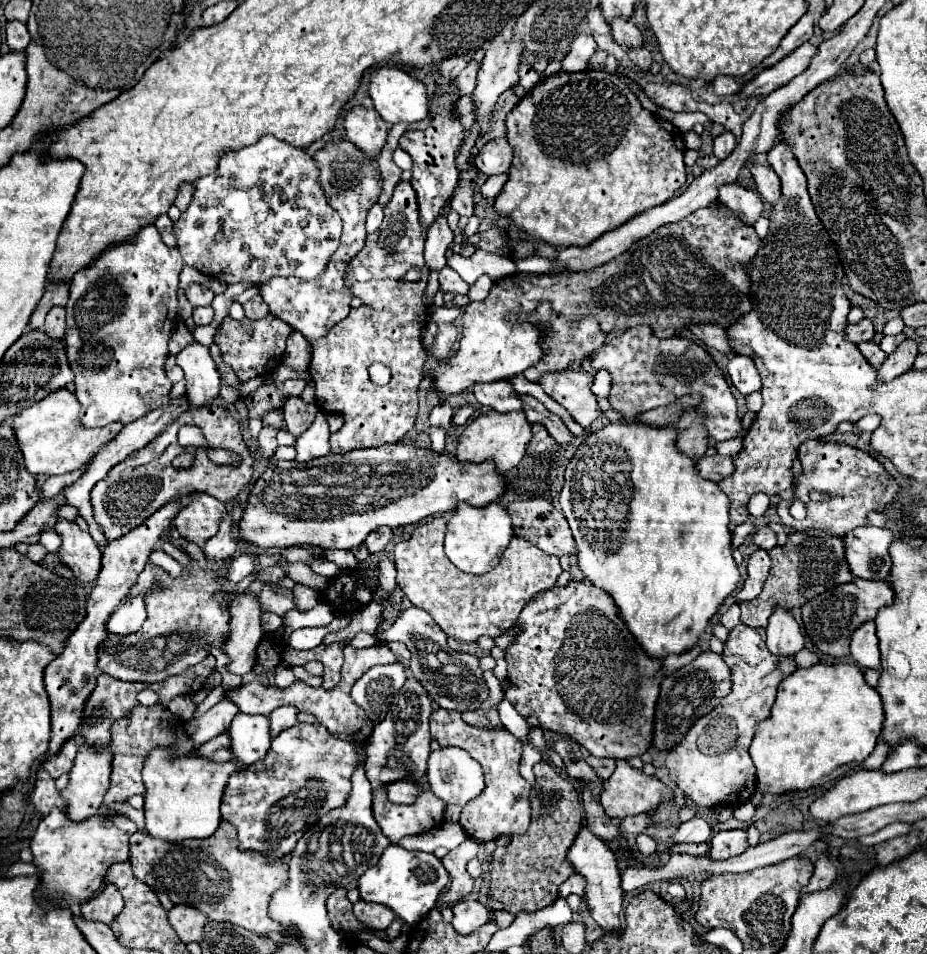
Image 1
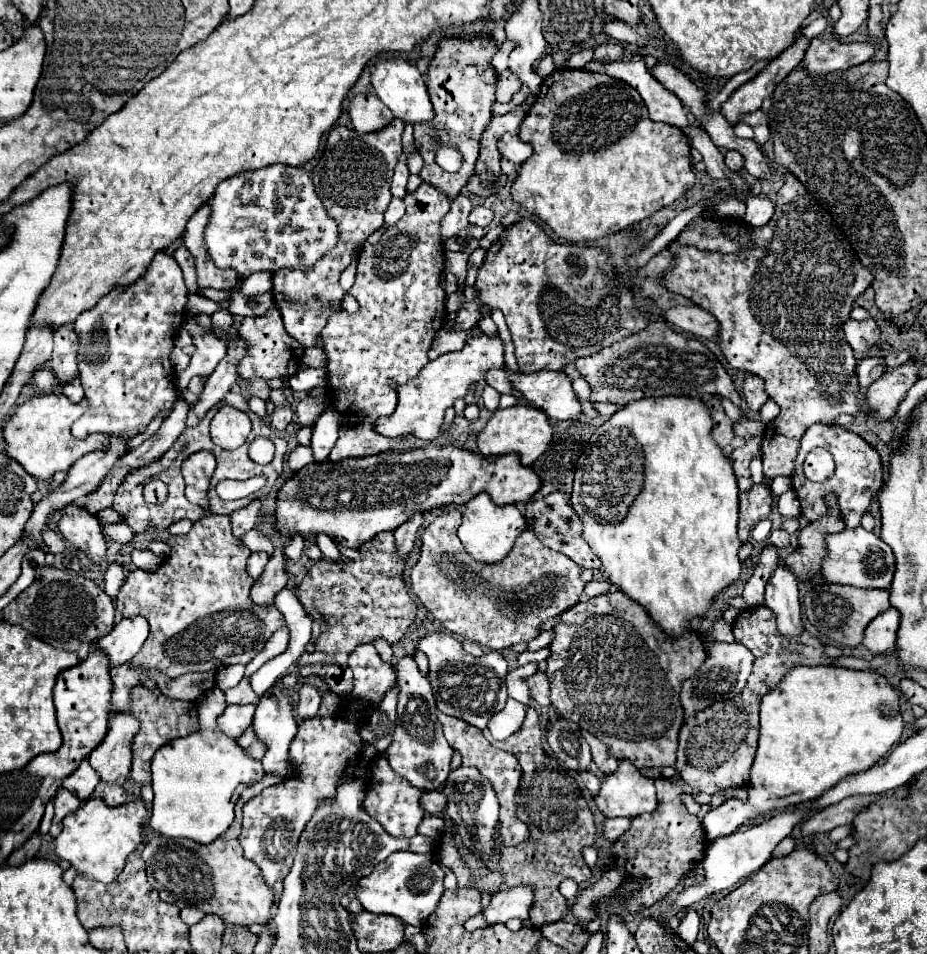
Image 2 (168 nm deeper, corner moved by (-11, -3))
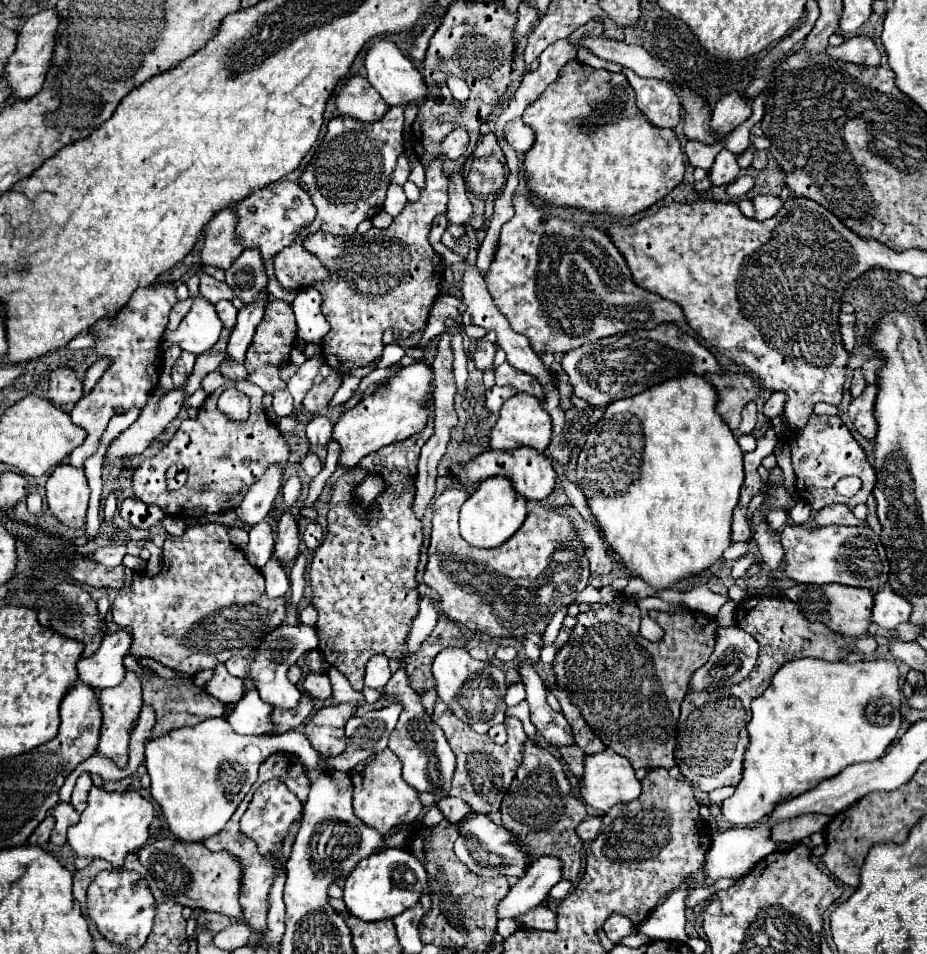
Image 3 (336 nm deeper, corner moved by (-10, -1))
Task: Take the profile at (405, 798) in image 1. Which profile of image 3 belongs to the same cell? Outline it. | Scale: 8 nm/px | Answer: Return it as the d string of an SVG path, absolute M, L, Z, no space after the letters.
M444 797L444 799L440 799L440 801L436 803L436 807L438 807L438 809L444 813L444 817L450 819L452 823L460 821L460 817L466 817L466 815L468 815L468 809L470 809L470 805L468 805L466 801L462 801L462 799L458 799L458 797Z

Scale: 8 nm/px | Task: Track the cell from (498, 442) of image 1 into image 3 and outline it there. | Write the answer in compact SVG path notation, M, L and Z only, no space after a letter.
M516 393L510 397L502 409L496 425L490 431L490 449L518 449L518 447L532 447L538 453L544 453L552 441L552 421L542 403L526 393Z

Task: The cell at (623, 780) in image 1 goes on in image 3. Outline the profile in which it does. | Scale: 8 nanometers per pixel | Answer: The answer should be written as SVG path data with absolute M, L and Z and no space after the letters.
M606 749L604 753L586 755L584 777L580 779L580 795L590 807L606 813L614 805L626 805L638 799L642 795L642 783L636 779L634 767L628 763L626 757L620 757L614 751Z

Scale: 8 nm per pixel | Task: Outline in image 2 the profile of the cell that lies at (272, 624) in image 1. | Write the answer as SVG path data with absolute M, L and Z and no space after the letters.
M207 515L193 523L187 535L171 535L167 543L171 545L171 555L161 563L161 567L153 573L145 573L141 569L131 571L115 599L117 611L123 618L141 615L149 621L149 637L131 663L135 667L157 669L169 677L179 677L189 671L203 673L221 665L247 665L255 657L253 653L261 651L269 637L285 625L285 619L275 607L257 607L249 599L249 591L255 581L249 579L245 565L251 551L233 537L231 519L225 515Z

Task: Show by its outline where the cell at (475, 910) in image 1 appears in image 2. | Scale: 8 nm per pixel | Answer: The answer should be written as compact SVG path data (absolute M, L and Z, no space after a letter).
M517 885L515 889L499 891L491 897L483 911L489 923L507 923L509 919L529 919L533 905L533 889L529 885Z

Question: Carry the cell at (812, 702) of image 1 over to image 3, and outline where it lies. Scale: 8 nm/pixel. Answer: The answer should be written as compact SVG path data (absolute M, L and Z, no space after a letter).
M808 657L788 661L774 675L770 687L752 701L752 721L746 727L750 733L750 747L744 759L744 775L748 777L736 785L732 797L722 801L720 819L734 827L748 827L768 817L778 803L814 789L820 781L838 775L848 765L880 759L886 747L896 739L900 723L900 685L898 665L894 661L830 663Z

